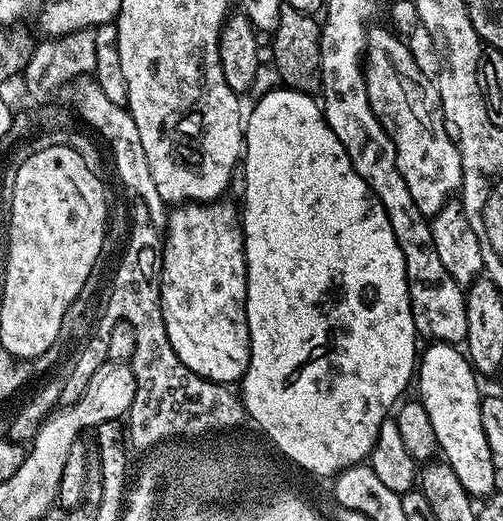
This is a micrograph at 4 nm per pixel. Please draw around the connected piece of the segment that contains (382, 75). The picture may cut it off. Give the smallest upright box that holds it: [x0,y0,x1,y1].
[363,28,461,219]

